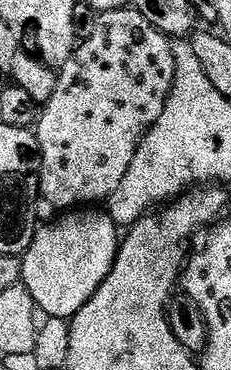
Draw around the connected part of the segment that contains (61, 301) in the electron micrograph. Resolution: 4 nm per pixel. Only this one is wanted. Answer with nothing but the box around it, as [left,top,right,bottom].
[21,210,121,321]

